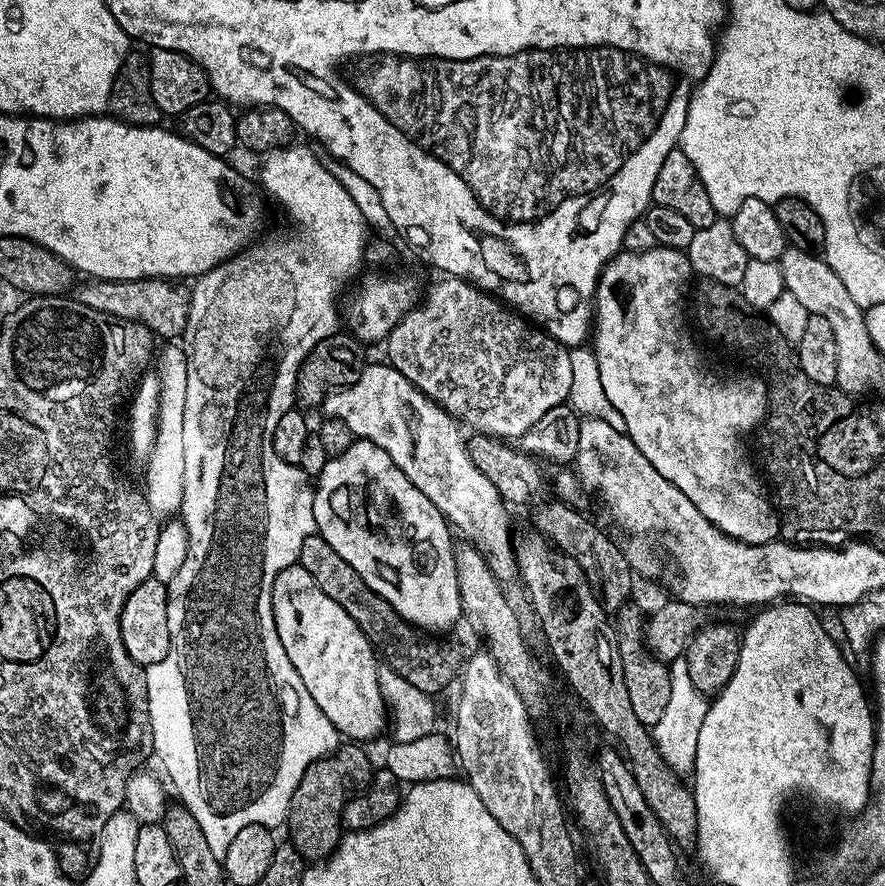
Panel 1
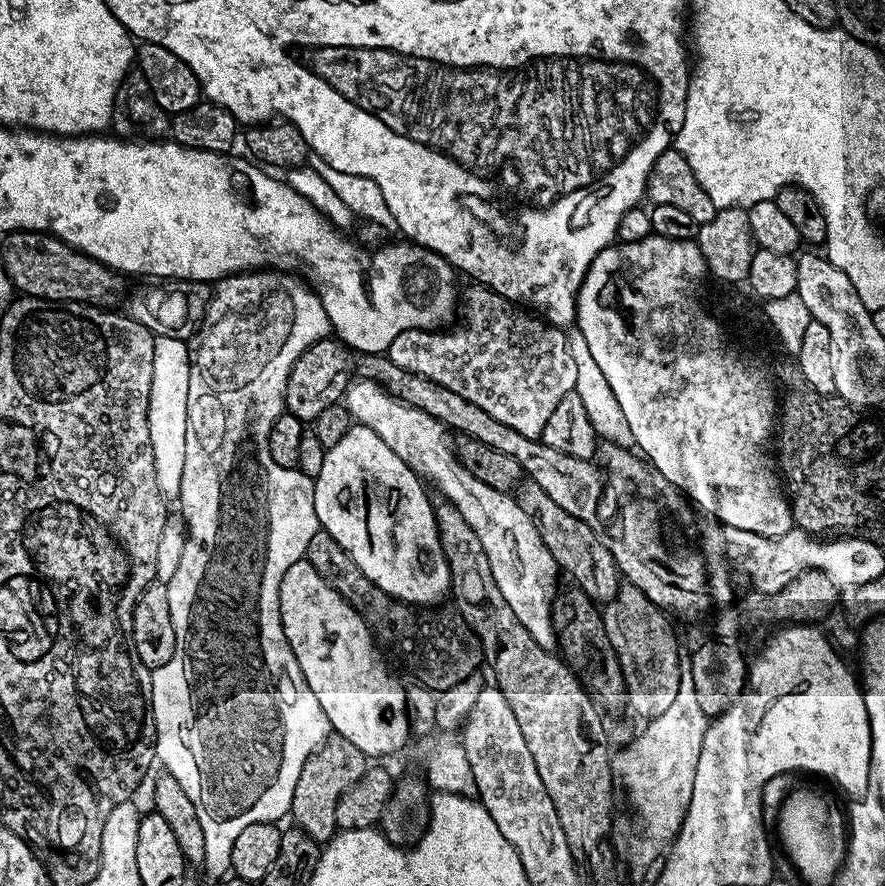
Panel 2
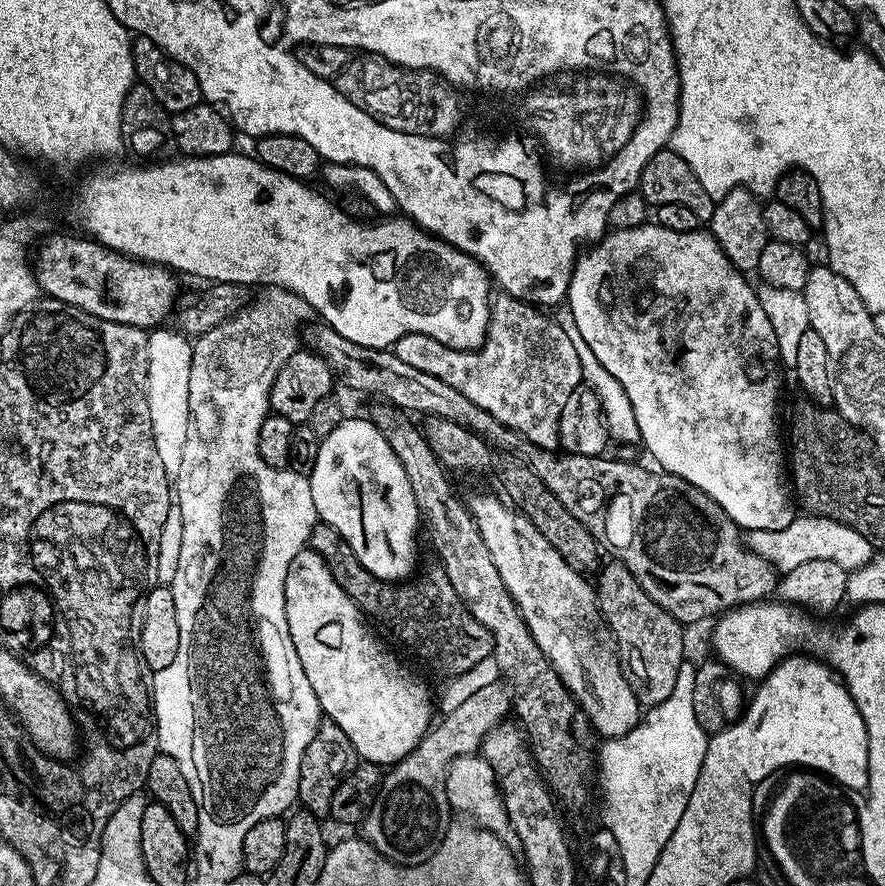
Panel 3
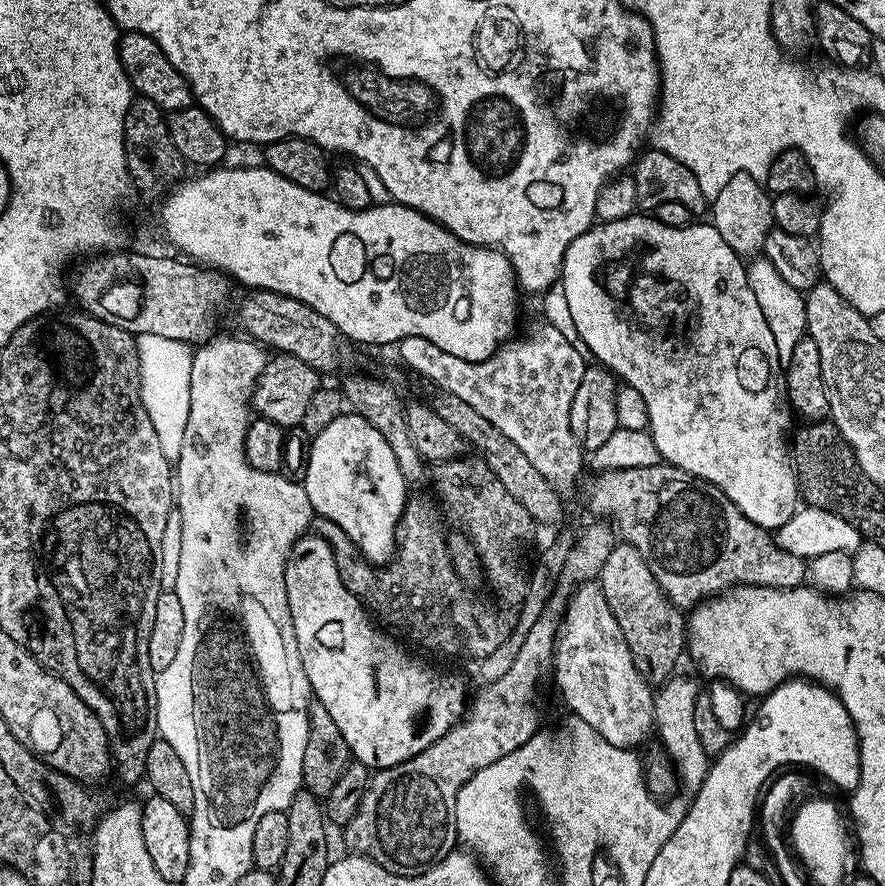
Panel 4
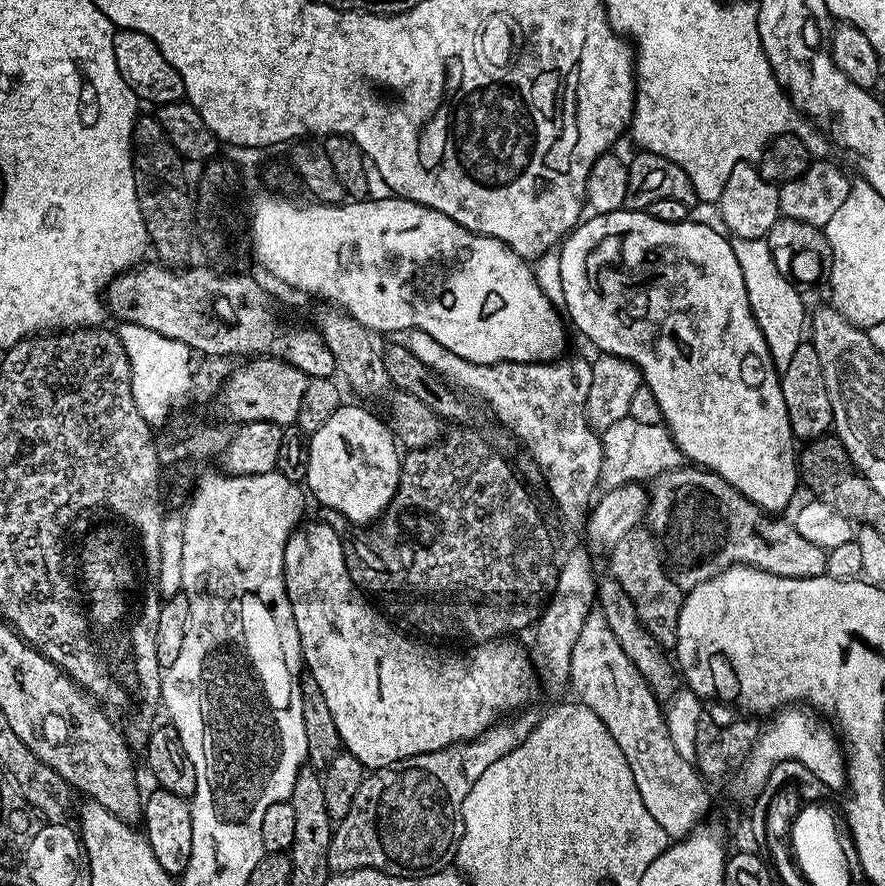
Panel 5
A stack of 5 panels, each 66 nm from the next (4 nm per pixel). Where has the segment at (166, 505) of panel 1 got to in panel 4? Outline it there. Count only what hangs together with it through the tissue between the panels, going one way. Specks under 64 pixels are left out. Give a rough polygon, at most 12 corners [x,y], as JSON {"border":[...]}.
{"border":[[136,337],[140,397],[162,454],[182,454],[193,349]]}

